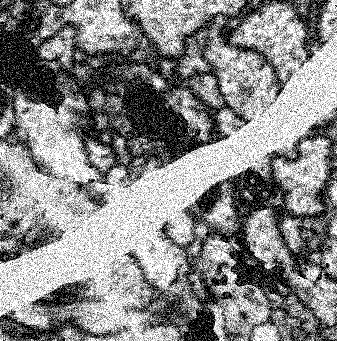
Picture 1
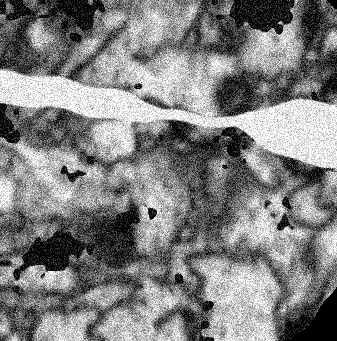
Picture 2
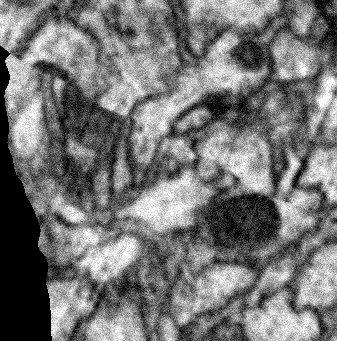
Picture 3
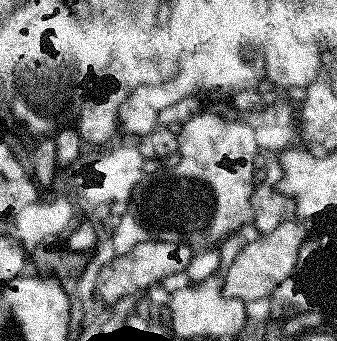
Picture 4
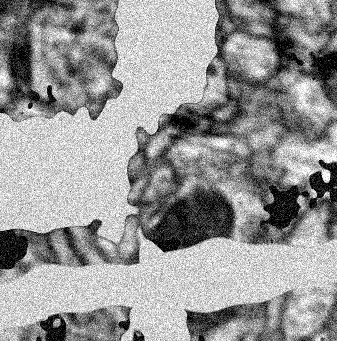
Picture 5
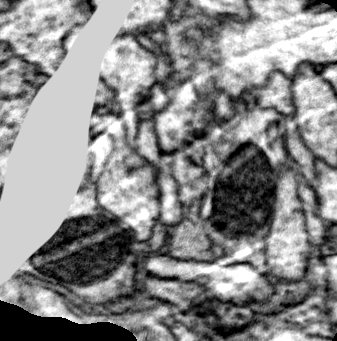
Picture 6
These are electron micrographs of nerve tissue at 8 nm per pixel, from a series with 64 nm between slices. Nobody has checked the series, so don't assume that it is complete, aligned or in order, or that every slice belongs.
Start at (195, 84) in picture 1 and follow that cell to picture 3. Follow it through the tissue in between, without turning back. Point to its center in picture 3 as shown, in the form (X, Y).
(315, 240)

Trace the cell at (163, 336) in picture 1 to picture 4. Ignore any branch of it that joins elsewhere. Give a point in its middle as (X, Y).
(47, 153)

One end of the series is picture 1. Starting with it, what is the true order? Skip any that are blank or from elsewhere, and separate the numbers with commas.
1, 2, 3, 4, 5, 6

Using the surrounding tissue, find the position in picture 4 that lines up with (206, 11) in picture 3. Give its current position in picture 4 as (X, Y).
(190, 9)

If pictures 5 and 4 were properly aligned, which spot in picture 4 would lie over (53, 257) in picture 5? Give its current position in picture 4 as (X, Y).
(34, 181)

